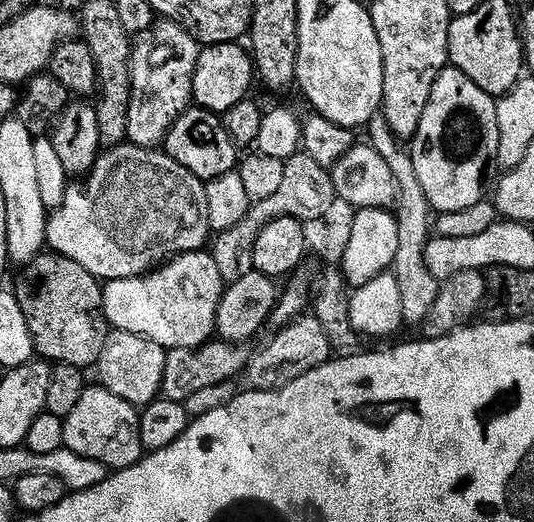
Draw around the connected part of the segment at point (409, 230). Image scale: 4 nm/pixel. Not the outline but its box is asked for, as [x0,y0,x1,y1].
[368,117,440,325]

